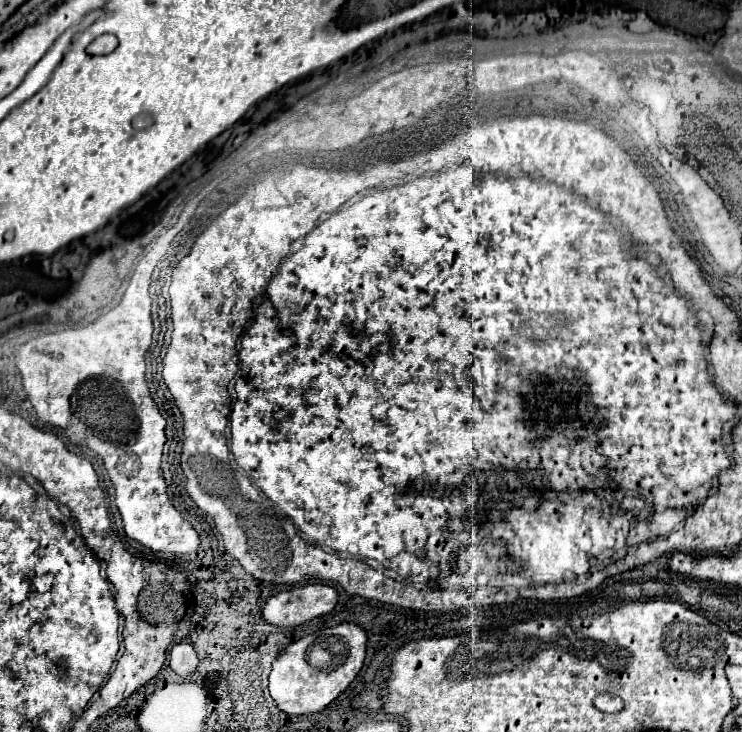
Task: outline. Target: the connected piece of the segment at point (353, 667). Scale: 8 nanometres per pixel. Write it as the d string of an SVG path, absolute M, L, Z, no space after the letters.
M346 622L310 636L304 636L288 644L272 662L270 672L270 696L276 706L290 714L302 716L324 710L336 696L340 696L348 684L358 676L366 656L366 632L362 626Z

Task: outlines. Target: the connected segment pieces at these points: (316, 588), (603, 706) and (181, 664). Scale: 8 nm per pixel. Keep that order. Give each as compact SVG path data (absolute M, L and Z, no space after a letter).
M328 584L296 586L268 598L262 616L274 626L298 626L330 614L338 602L338 590Z
M600 694L594 704L602 710L602 712L618 712L622 708L622 700L616 698L616 696L610 696L610 694Z
M186 640L174 644L172 650L170 650L168 666L180 676L186 676L186 674L194 672L196 666L198 666L198 654L196 654L194 646L190 642L186 642Z

